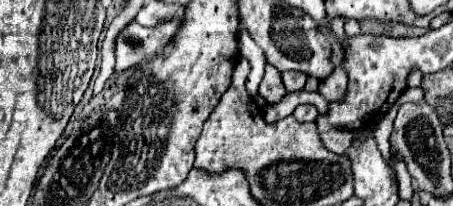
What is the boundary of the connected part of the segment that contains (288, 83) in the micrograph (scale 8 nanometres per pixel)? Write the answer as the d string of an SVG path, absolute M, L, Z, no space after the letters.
M290 70L290 72L284 72L284 74L282 74L282 82L284 82L284 86L286 86L288 92L300 90L300 88L306 84L306 74Z

